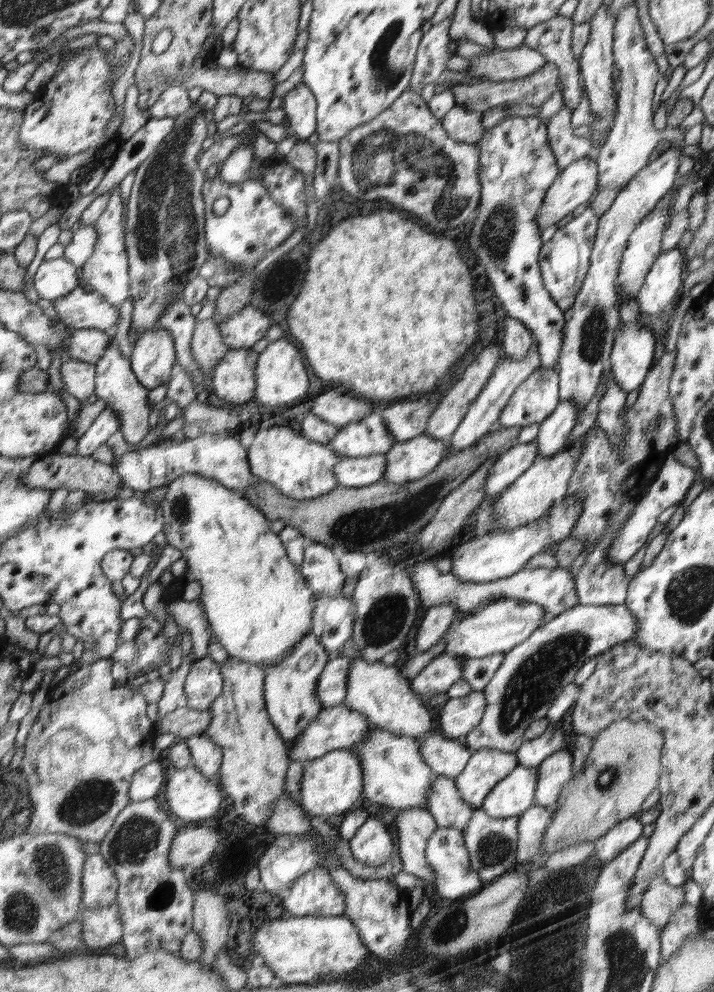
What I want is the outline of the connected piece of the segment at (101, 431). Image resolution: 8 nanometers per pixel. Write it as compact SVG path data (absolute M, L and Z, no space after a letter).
M106 409L90 430L79 439L76 454L91 457L94 450L98 450L121 430L121 424L121 416L113 409Z

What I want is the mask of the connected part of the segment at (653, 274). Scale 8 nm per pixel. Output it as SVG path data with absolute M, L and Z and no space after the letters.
M674 248L662 252L649 268L644 284L640 287L635 300L642 312L656 314L672 302L678 288L682 286L682 254Z

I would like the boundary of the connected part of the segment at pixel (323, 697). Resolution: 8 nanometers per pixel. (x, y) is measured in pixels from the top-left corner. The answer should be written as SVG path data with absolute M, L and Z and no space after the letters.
M338 656L325 665L318 682L318 698L324 708L344 704L350 670L348 656Z

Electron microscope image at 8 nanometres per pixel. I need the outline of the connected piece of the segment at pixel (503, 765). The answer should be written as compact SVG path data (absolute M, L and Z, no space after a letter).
M492 748L472 752L463 771L454 778L461 797L473 808L484 807L485 799L518 765L515 753Z

